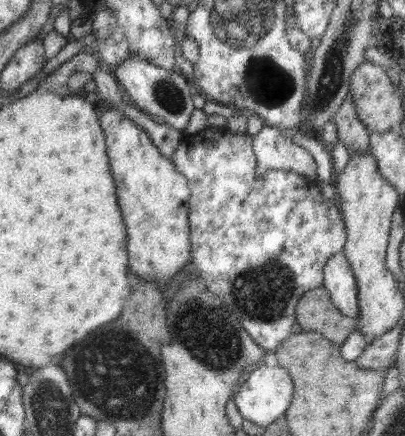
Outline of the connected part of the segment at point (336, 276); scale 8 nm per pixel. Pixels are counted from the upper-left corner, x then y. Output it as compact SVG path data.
M342 252L329 257L323 269L323 286L332 303L344 315L359 319L358 286L349 261Z

